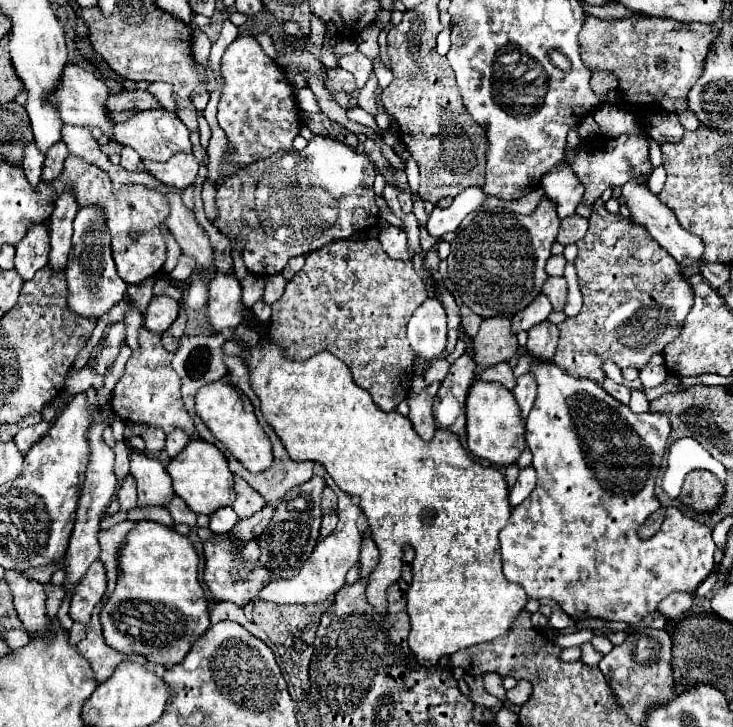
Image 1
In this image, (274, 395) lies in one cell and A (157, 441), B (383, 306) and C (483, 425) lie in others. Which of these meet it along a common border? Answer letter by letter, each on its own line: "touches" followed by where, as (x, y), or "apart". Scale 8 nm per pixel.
A: apart
B: touches (342, 362)
C: touches (468, 450)

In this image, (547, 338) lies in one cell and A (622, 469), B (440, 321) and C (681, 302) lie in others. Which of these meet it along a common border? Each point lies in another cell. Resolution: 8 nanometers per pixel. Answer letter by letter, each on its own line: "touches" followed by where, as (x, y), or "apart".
A: touches (542, 361)
B: apart
C: touches (557, 343)

